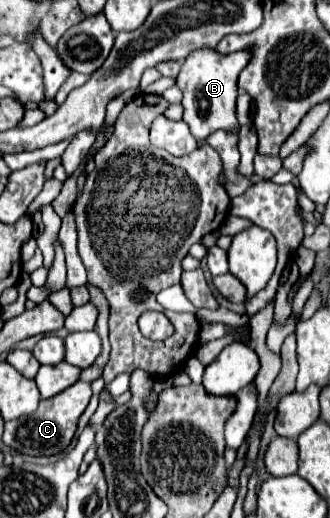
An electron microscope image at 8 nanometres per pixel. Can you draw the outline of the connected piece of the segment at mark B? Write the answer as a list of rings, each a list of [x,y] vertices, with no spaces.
[[[198,49],[184,59],[176,85],[184,93],[182,119],[188,123],[198,143],[204,143],[218,129],[228,133],[240,131],[240,123],[236,119],[236,97],[238,97],[236,81],[238,81],[238,73],[244,69],[244,65],[248,65],[250,57],[252,53],[248,53],[248,49],[236,51],[232,55],[220,55],[212,49]]]

